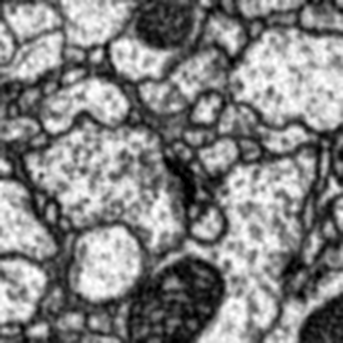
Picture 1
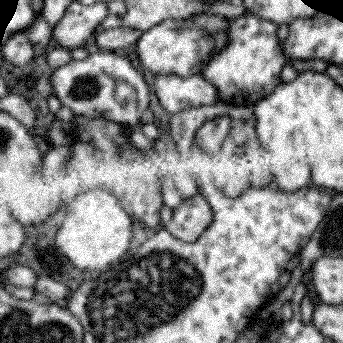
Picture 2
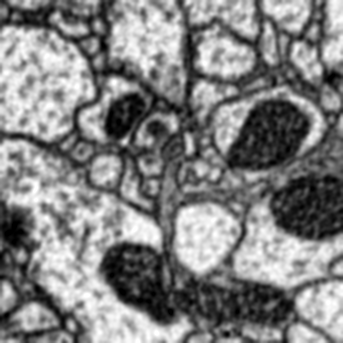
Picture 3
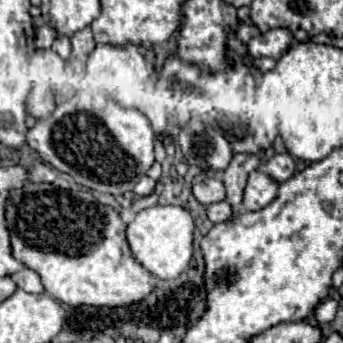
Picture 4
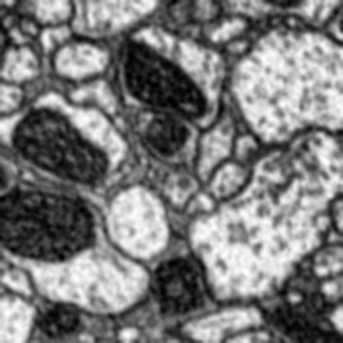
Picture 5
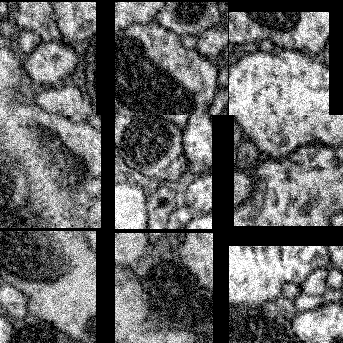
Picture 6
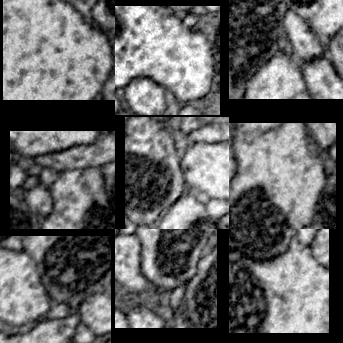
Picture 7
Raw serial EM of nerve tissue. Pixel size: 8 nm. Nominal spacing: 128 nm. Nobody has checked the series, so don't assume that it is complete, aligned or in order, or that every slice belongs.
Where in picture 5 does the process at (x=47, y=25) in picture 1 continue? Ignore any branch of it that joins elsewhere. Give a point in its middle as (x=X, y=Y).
(x=46, y=0)

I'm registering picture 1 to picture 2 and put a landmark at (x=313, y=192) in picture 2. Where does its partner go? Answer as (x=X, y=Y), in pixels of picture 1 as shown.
(x=305, y=145)

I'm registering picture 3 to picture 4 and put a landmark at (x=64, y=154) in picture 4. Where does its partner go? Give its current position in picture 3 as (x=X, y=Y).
(x=297, y=145)

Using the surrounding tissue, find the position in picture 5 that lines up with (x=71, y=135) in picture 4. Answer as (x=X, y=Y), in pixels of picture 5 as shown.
(x=36, y=131)

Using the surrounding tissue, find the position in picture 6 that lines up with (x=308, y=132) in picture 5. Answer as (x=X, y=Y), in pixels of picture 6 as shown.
(x=310, y=140)

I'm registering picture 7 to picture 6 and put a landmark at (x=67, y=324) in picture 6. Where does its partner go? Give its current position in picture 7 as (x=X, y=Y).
(x=315, y=193)

